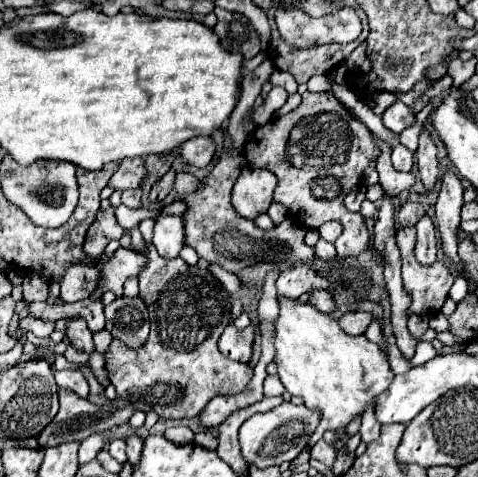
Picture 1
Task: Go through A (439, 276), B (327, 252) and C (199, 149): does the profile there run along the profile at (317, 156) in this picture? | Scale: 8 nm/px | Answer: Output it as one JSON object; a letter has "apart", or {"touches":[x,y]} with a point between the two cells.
{"A":"apart","B":{"touches":[335,249]},"C":"apart"}

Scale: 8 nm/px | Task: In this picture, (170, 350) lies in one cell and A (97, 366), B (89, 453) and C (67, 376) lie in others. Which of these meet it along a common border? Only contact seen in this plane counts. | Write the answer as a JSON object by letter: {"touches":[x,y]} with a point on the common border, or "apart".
{"A":{"touches":[106,370]},"B":{"touches":[90,435]},"C":{"touches":[74,392]}}

